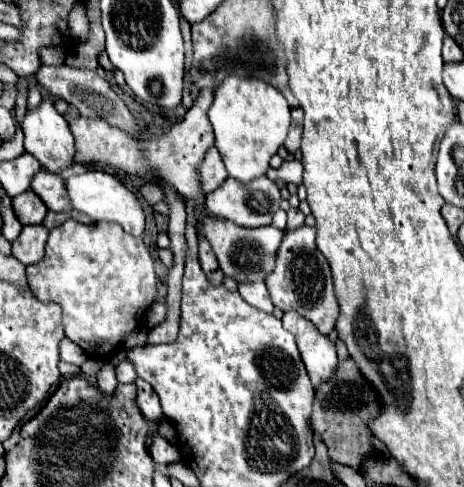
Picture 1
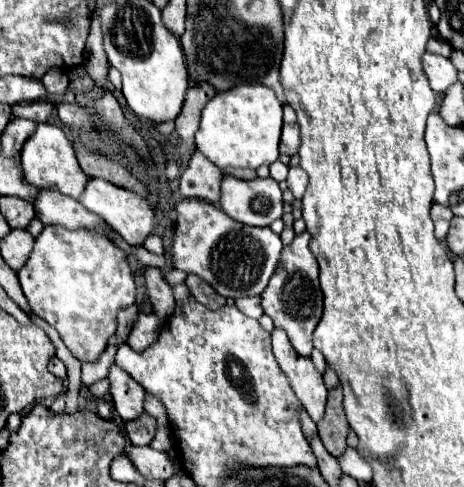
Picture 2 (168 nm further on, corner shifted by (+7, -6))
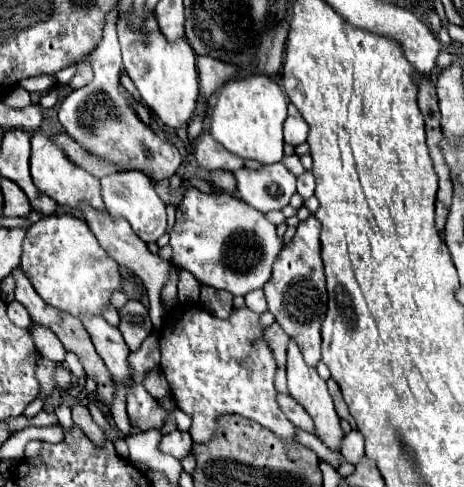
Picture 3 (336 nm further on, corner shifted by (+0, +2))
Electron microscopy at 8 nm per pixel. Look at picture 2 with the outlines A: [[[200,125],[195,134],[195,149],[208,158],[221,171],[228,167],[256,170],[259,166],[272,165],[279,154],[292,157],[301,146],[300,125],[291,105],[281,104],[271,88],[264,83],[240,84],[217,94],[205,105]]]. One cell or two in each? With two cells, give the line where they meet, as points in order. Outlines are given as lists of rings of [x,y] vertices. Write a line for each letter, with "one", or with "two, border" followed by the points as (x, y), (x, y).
A: two, border (284, 105), (282, 107), (283, 124), (280, 128), (278, 143), (279, 153)

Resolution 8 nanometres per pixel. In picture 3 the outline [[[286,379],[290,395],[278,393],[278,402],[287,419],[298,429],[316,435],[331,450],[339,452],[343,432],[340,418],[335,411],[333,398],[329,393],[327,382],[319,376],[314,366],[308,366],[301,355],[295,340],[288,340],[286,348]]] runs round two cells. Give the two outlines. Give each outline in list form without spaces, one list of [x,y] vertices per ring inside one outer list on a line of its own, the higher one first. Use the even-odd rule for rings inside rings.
[[[288,340],[286,348],[286,379],[287,386],[293,399],[302,404],[305,411],[311,415],[315,423],[316,436],[331,450],[339,452],[341,441],[343,440],[343,432],[340,425],[340,418],[335,411],[333,398],[329,393],[327,382],[319,376],[314,366],[308,366],[305,359],[301,355],[295,340]]]
[[[278,393],[278,402],[287,419],[291,420],[291,423],[295,424],[300,430],[316,435],[314,420],[305,411],[302,404],[296,402],[292,396],[285,395],[285,393]]]

